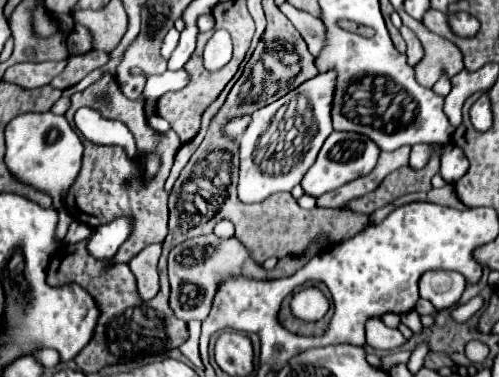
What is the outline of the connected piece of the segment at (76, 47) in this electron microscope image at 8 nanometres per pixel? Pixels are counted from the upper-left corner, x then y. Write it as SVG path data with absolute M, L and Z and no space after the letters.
M75 24L75 28L67 36L67 48L69 48L69 54L85 54L85 52L89 52L93 48L89 28L85 28L81 24Z

